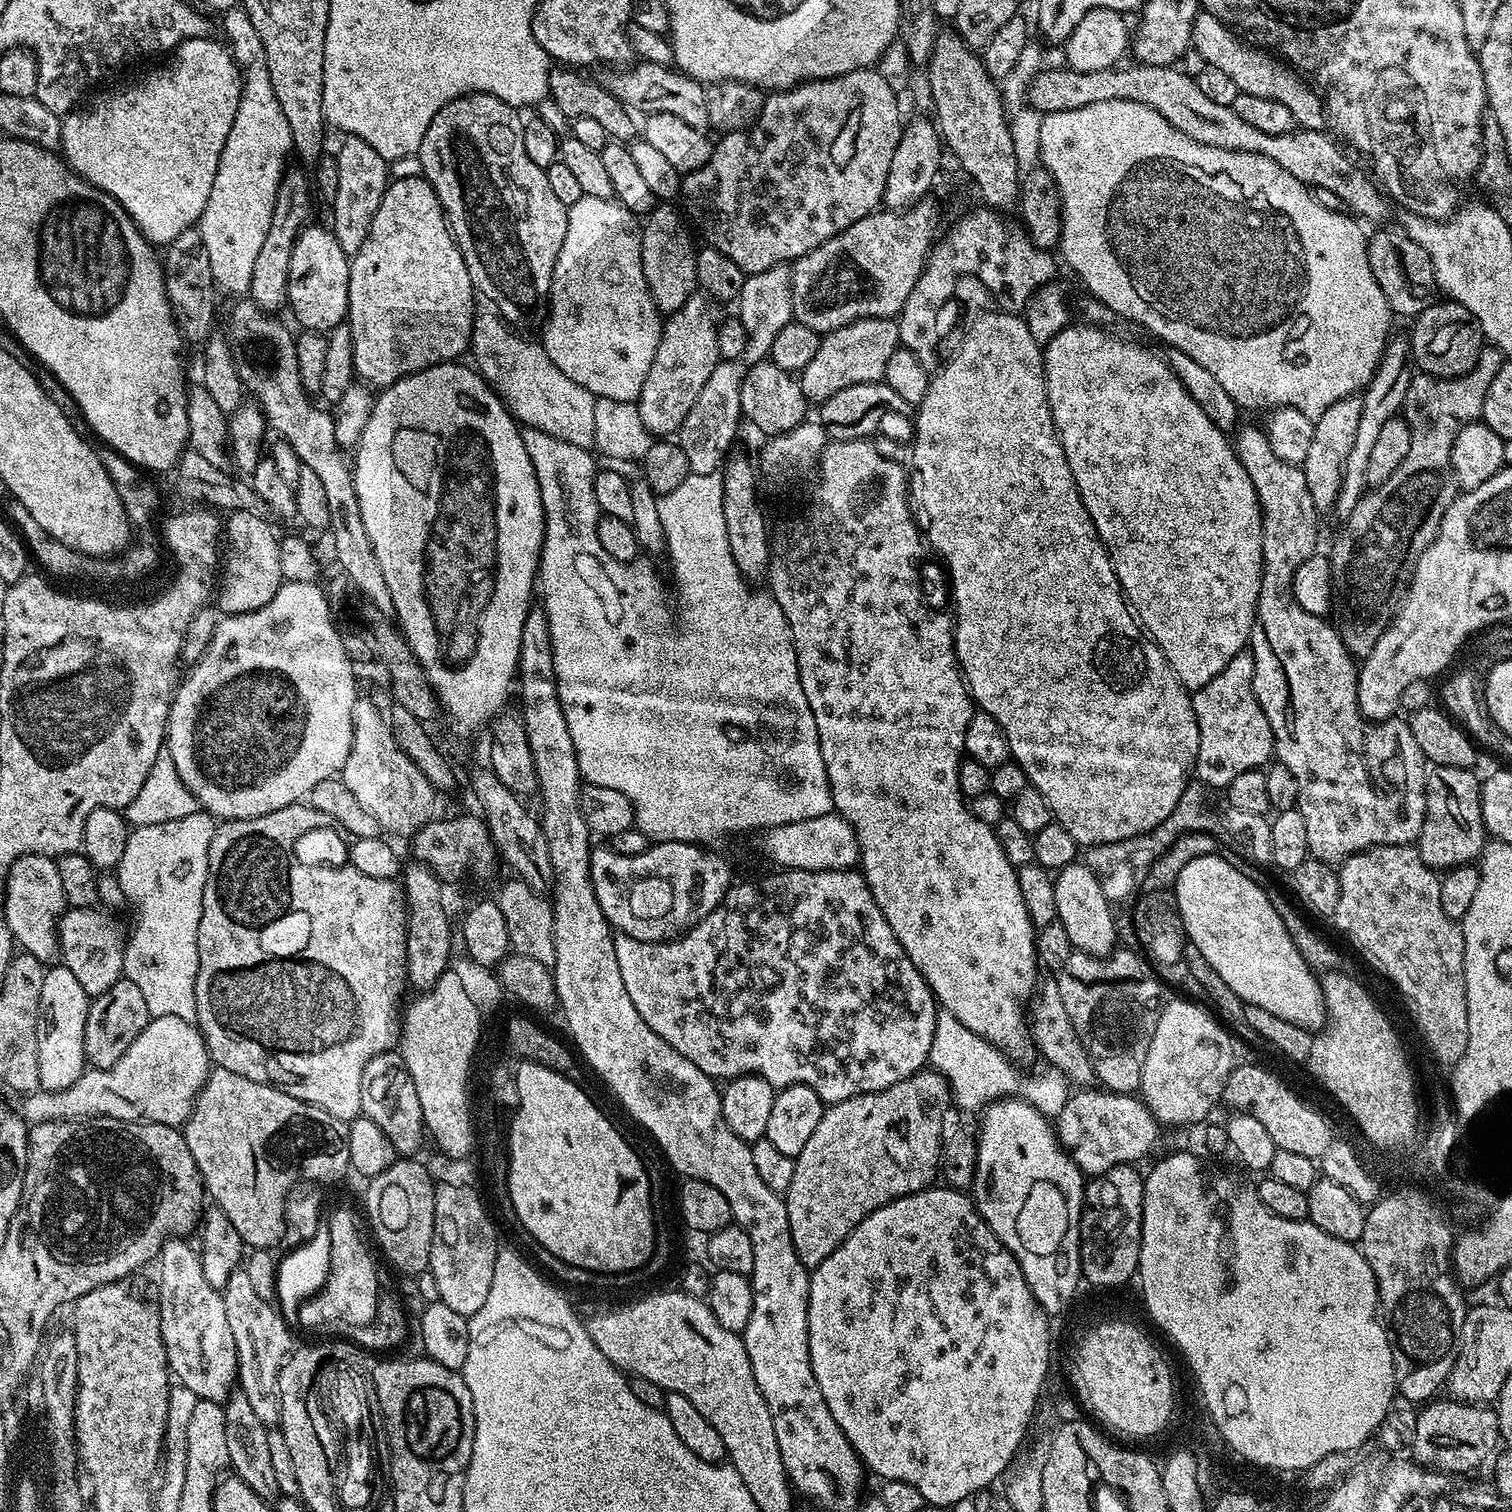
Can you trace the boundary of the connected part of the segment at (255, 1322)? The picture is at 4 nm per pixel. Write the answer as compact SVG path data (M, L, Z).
M243 1266L230 1274L229 1281L222 1290L226 1306L227 1321L233 1331L236 1343L236 1363L238 1365L238 1388L246 1394L258 1422L266 1426L276 1426L280 1422L280 1391L278 1378L280 1367L293 1351L292 1328L287 1320L269 1301L258 1298L250 1278Z

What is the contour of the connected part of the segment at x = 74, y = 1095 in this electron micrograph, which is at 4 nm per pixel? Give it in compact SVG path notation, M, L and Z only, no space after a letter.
M170 1015L149 1019L141 1034L130 1044L114 1066L85 1069L81 1078L62 1091L37 1090L29 1093L20 1106L21 1117L30 1124L52 1120L71 1120L110 1117L122 1121L160 1123L181 1127L192 1113L201 1089L211 1072L212 1063L205 1046L204 1036L189 1021Z

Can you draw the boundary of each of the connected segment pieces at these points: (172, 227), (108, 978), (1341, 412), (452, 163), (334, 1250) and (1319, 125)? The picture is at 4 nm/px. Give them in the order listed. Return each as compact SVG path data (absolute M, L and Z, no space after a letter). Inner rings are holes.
M195 36L192 40L183 40L165 59L169 60L161 68L146 73L133 88L112 92L105 100L96 100L93 104L85 103L67 113L62 120L62 138L60 139L59 151L62 153L64 163L77 176L84 177L95 188L100 188L106 194L113 196L126 210L126 214L130 214L130 218L138 226L138 230L153 246L167 246L171 240L178 238L178 234L182 234L182 230L193 227L199 221L206 202L210 198L210 186L214 186L214 174L218 174L218 158L222 158L222 146L226 146L226 138L230 138L230 126L234 126L234 114L238 114L238 102L242 87L240 65L233 60L231 51L222 46L219 39L217 40L202 36Z
M93 906L91 908L67 909L57 924L57 945L63 967L66 967L78 979L82 988L91 998L110 990L114 982L123 977L125 946L127 944L127 931L113 917L113 913Z
M1359 395L1342 398L1334 402L1330 410L1315 417L1310 450L1307 451L1302 467L1317 513L1324 514L1327 508L1329 511L1336 507L1338 490L1342 486L1342 470L1346 466L1346 454L1350 454L1351 448L1354 447L1354 438L1358 435L1358 422L1361 418L1362 402Z
M468 92L464 96L454 98L446 106L442 106L438 110L438 114L434 114L434 118L422 138L418 153L422 175L425 180L430 182L434 194L438 194L438 202L444 208L444 219L448 221L448 227L452 229L452 234L456 237L456 244L460 247L460 253L468 267L472 287L483 299L485 296L489 300L487 303L499 313L501 319L520 330L545 323L548 297L552 291L552 271L556 265L558 250L562 250L562 238L566 238L568 229L567 207L562 202L558 202L558 197L550 191L547 171L534 166L534 162L530 162L530 157L526 155L526 146L522 146L523 129L524 120L521 113L517 109L511 108L506 102L502 102L502 98L494 98L494 94L485 92Z
M340 1208L328 1216L330 1236L329 1274L325 1284L304 1300L295 1323L304 1328L320 1328L323 1324L345 1324L348 1330L362 1326L374 1318L382 1295L376 1264L368 1253L368 1244L356 1225L356 1216L348 1208Z
M1201 11L1194 22L1192 48L1214 71L1221 72L1237 88L1237 93L1282 102L1282 106L1290 110L1300 128L1323 129L1326 124L1324 101L1320 99L1320 94L1314 90L1313 85L1283 59L1277 58L1263 47L1253 46L1251 43L1243 44L1239 38L1241 39L1217 16Z

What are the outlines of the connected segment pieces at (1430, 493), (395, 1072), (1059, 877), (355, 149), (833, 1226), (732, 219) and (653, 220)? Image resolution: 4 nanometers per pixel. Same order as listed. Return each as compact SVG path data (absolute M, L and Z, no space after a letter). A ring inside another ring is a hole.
M1485 346L1475 368L1466 374L1449 380L1413 375L1402 409L1402 418L1410 428L1410 450L1402 458L1402 466L1386 482L1365 491L1358 506L1343 517L1344 525L1330 551L1332 587L1338 601L1334 627L1349 652L1367 654L1374 650L1388 629L1418 558L1434 542L1446 510L1456 501L1458 485L1451 465L1454 438L1467 424L1483 417L1486 390L1505 363L1499 348Z
M399 1051L383 1052L370 1058L370 1062L366 1062L366 1070L362 1074L360 1111L386 1133L386 1138L390 1138L390 1146L394 1146L394 1150L401 1157L415 1157L420 1143L424 1138L426 1140L422 1102L418 1102L418 1090L414 1086L414 1078L410 1078Z
M1083 862L1066 866L1054 876L1054 906L1056 919L1066 926L1073 949L1084 956L1103 958L1117 947L1116 920L1112 917L1113 905L1102 892L1100 877Z
M349 135L343 140L345 141L335 153L338 166L338 189L336 198L330 203L330 209L332 209L330 227L343 252L351 258L365 242L370 222L373 221L373 216L381 205L390 182L390 172L387 161L384 161L368 142Z
M921 1070L902 1082L894 1082L894 1086L886 1086L886 1090L852 1096L848 1100L843 1100L837 1104L829 1104L825 1107L822 1122L818 1122L818 1127L814 1130L814 1134L810 1134L806 1146L794 1157L793 1178L784 1196L784 1205L788 1211L788 1221L790 1222L790 1238L794 1242L794 1250L798 1254L798 1258L805 1266L820 1264L856 1229L858 1222L865 1220L874 1210L890 1203L891 1200L908 1196L912 1192L922 1192L935 1181L932 1180L935 1176L937 1179L938 1169L942 1164L942 1145L946 1132L946 1129L944 1129L944 1107L947 1104L950 1104L948 1081L935 1070Z
M875 67L859 68L841 76L831 76L829 80L805 80L795 88L786 88L773 91L765 95L764 105L756 123L747 131L726 132L715 141L712 157L693 172L683 173L680 181L680 196L684 200L683 211L693 225L700 227L707 243L716 248L726 258L738 262L740 269L746 273L770 270L775 264L788 264L794 262L799 256L804 256L810 250L822 246L834 234L846 230L846 226L854 226L858 218L866 218L871 212L881 207L884 191L886 190L886 174L890 174L890 162L894 162L894 150L898 150L902 119L900 120L900 104L896 101L897 89L892 88L882 78L882 74Z
M661 203L652 209L645 217L641 227L640 253L642 254L643 273L646 276L647 286L654 298L656 308L666 316L677 312L688 301L697 289L696 245L688 230L689 223L683 213L675 205Z

